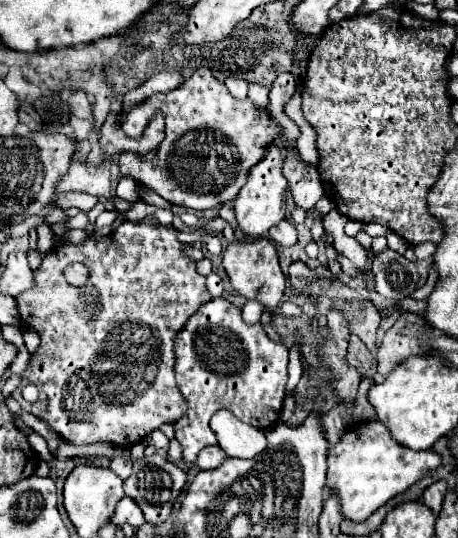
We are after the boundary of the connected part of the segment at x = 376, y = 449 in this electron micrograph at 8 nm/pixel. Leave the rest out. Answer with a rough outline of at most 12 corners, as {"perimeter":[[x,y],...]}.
{"perimeter":[[380,420],[328,454],[342,514],[366,520],[442,464],[394,442]]}

